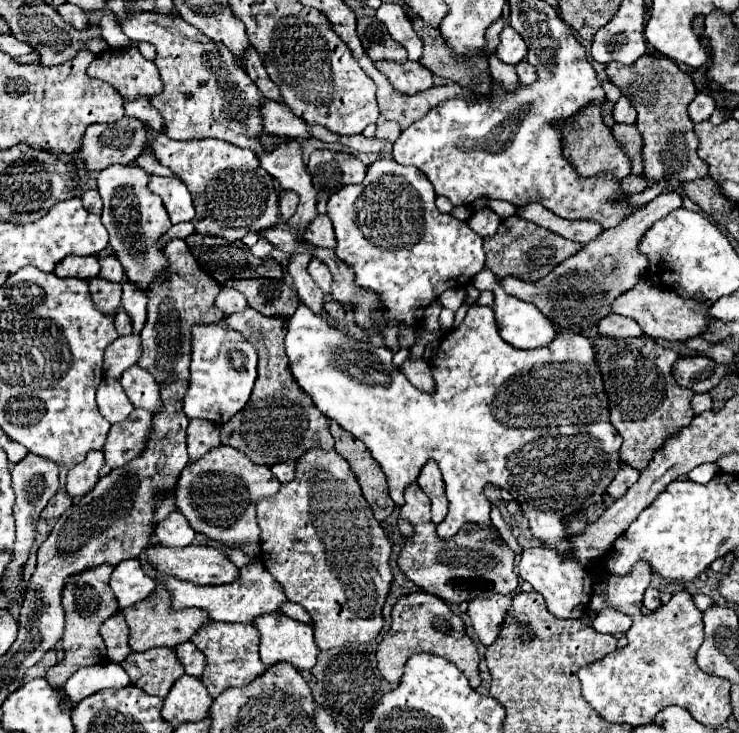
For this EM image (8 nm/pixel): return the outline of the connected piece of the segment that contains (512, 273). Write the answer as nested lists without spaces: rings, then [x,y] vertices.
[[[518,215],[502,219],[496,235],[484,237],[484,253],[486,253],[486,265],[484,269],[492,271],[496,281],[502,281],[504,277],[518,277],[522,281],[538,281],[548,271],[552,271],[558,263],[574,255],[582,245],[576,241],[568,241],[536,223],[530,223]]]

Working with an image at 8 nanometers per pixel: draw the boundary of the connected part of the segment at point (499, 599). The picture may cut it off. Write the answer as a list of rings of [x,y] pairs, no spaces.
[[[492,595],[488,599],[476,597],[468,603],[468,615],[482,645],[490,647],[496,641],[504,625],[504,619],[510,611],[510,605],[512,605],[512,597],[506,595]]]

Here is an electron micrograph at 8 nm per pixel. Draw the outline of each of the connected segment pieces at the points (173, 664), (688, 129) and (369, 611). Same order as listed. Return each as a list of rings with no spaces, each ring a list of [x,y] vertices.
[[[168,647],[150,649],[144,653],[130,653],[122,661],[122,667],[130,675],[132,685],[156,697],[164,697],[184,675],[182,665],[176,661],[174,649]]]
[[[642,55],[632,65],[608,63],[606,75],[638,111],[636,125],[644,139],[642,153],[648,187],[664,177],[668,179],[670,189],[678,189],[686,181],[706,177],[708,163],[696,155],[698,137],[694,135],[694,123],[688,117],[688,105],[696,97],[696,87],[690,75],[682,73],[672,59],[654,55]]]
[[[310,449],[296,463],[296,479],[284,483],[276,495],[256,503],[256,519],[260,525],[262,563],[284,585],[288,601],[302,605],[312,615],[316,645],[332,649],[346,643],[374,641],[382,631],[382,607],[394,581],[390,567],[392,541],[374,519],[348,461],[336,451]]]

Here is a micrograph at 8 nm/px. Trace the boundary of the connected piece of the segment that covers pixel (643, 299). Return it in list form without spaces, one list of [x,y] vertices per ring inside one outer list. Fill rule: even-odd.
[[[642,279],[632,289],[622,293],[612,303],[612,313],[634,319],[642,327],[642,333],[646,337],[668,339],[668,341],[676,341],[676,343],[700,335],[710,321],[706,305],[700,305],[698,301],[684,301],[682,297],[676,297],[676,293],[672,293],[670,289],[664,289],[662,285],[658,285],[650,279]]]

